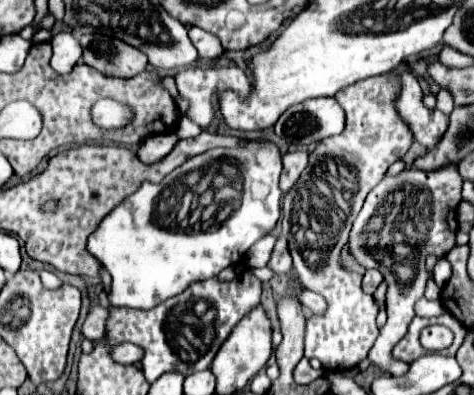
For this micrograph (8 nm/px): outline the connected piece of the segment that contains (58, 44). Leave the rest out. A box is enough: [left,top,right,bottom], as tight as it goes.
[50,32,82,74]

